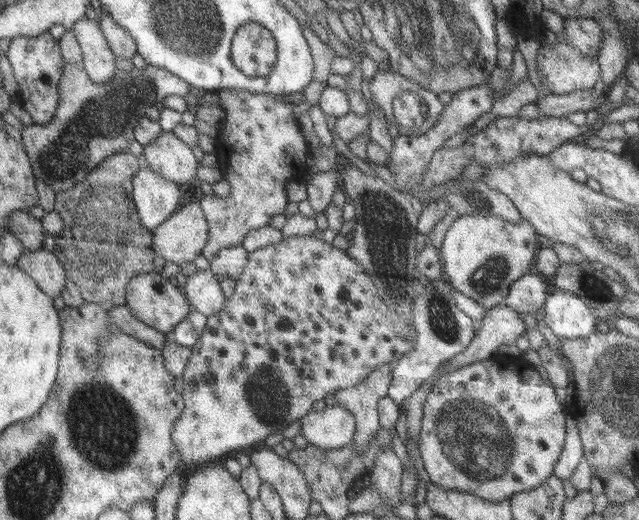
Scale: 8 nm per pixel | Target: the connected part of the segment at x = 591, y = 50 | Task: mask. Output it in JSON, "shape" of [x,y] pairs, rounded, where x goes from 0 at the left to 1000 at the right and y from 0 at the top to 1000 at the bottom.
{"shape":[[[884,37],[875,65],[919,110],[936,106],[945,71],[945,60],[930,37]]]}

